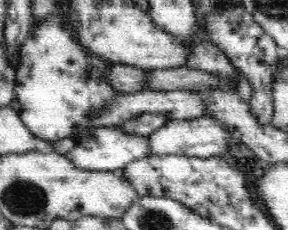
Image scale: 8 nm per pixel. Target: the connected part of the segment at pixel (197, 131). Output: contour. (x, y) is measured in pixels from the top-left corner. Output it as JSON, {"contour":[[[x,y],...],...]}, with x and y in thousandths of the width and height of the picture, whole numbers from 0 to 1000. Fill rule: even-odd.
{"contour":[[[698,500],[670,522],[580,522],[559,552],[514,591],[521,670],[531,678],[635,674],[656,683],[733,687],[774,678],[788,661],[799,578],[757,526]]]}

